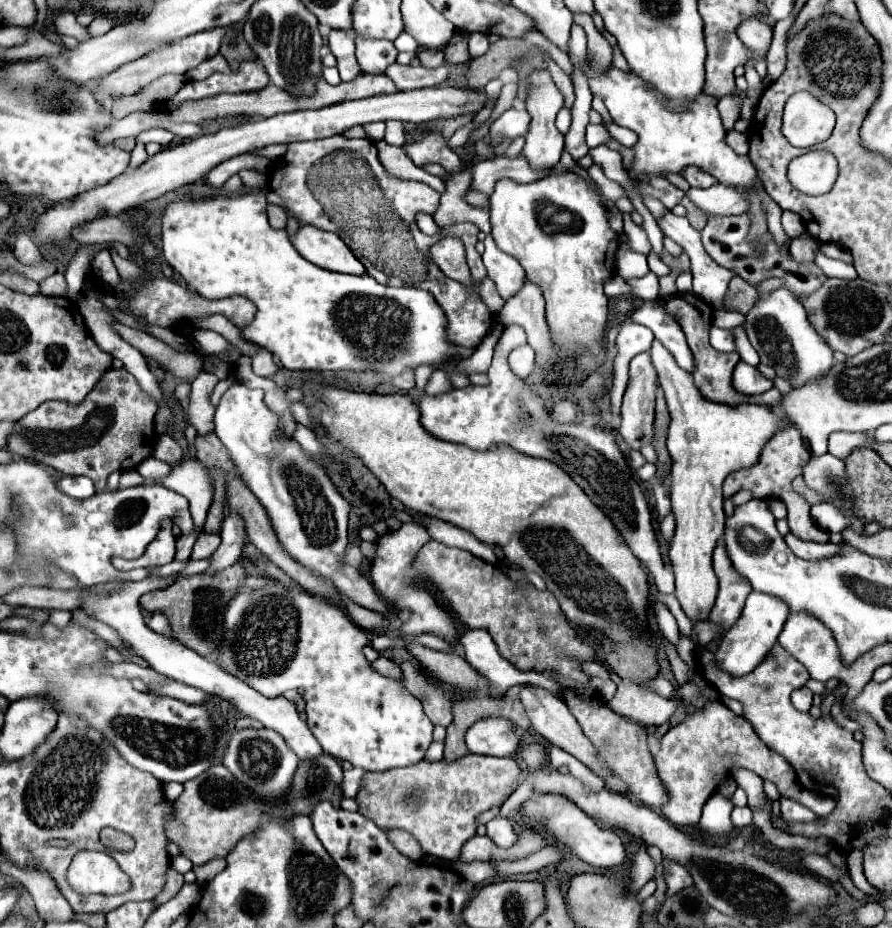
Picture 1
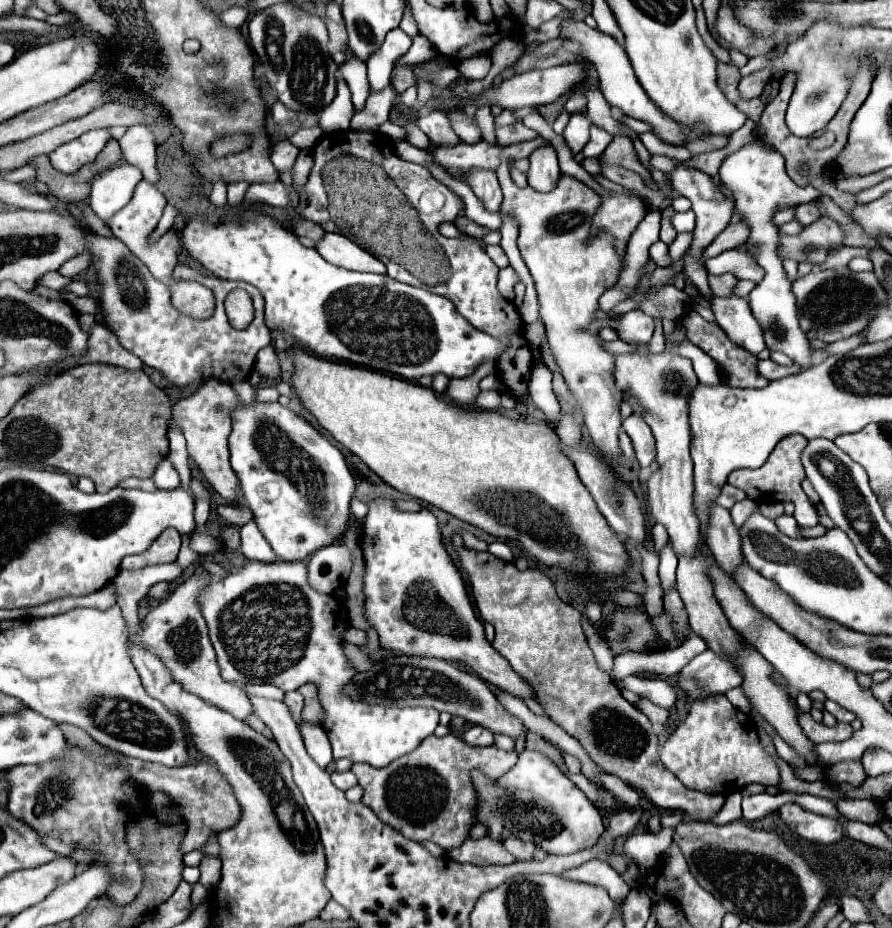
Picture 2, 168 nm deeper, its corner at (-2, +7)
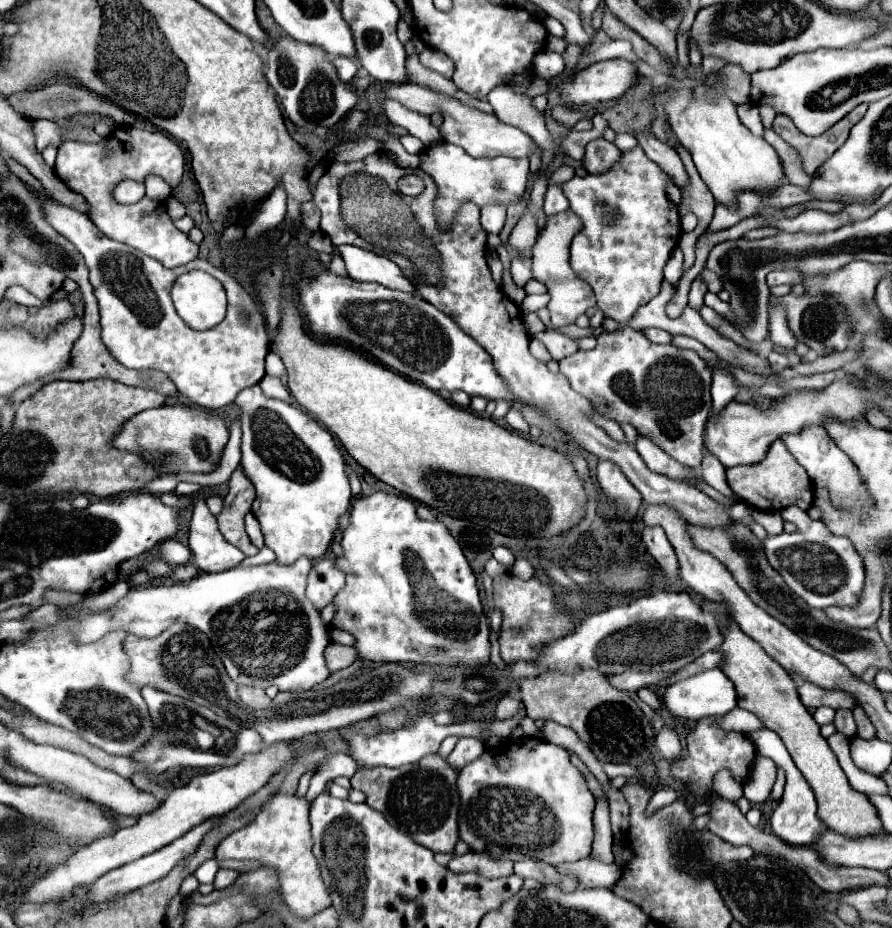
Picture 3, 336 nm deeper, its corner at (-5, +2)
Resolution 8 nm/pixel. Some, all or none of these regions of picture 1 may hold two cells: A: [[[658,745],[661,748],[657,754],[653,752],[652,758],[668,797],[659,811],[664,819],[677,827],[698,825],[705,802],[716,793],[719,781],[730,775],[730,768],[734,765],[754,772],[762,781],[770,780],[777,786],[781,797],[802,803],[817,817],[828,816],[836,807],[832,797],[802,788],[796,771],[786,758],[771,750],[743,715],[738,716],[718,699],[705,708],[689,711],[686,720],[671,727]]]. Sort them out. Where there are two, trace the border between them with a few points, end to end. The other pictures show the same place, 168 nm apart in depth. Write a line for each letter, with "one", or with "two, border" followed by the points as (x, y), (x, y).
A: one

